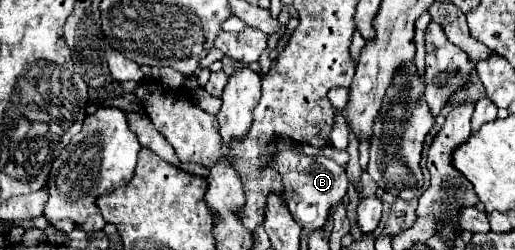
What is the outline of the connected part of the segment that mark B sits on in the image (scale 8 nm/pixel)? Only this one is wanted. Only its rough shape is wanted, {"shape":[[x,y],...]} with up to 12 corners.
{"shape":[[280,150],[284,200],[306,230],[322,230],[340,204],[344,168]]}

